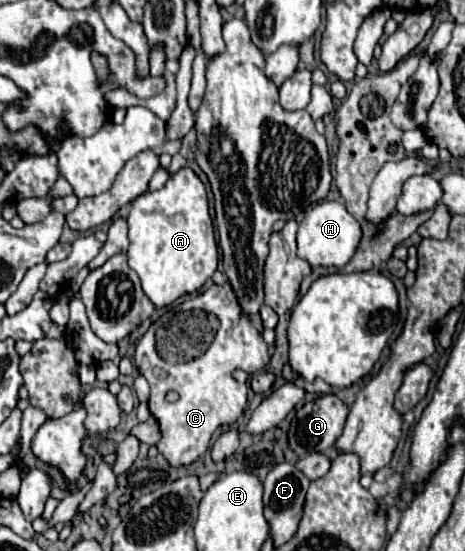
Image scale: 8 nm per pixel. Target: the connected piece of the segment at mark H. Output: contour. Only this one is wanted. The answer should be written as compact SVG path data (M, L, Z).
M320 201L300 223L298 227L298 257L306 259L312 267L324 265L324 267L344 267L358 243L362 239L360 223L346 211L346 207L338 201Z

